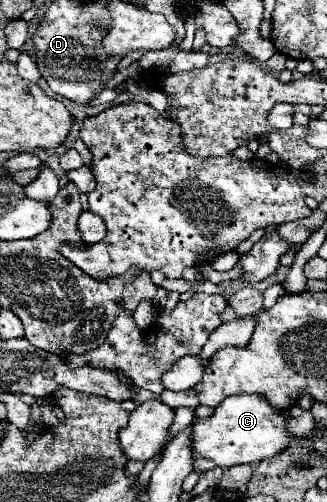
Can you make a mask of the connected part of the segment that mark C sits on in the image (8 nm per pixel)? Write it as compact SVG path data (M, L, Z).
M233 395L215 407L211 417L195 419L191 423L193 437L193 471L205 473L215 467L233 467L241 463L259 463L275 453L281 453L289 443L289 433L283 421L289 413L273 409L261 395Z

